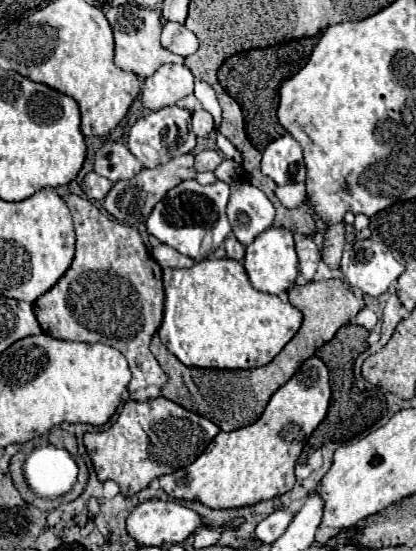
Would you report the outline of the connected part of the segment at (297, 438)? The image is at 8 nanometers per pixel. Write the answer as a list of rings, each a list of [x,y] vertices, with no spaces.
[[[311,357],[277,389],[259,421],[229,433],[221,431],[199,459],[185,469],[183,477],[159,477],[161,489],[173,499],[199,501],[211,509],[239,509],[287,493],[295,485],[294,469],[303,445],[325,419],[329,399],[327,367],[319,357]]]

